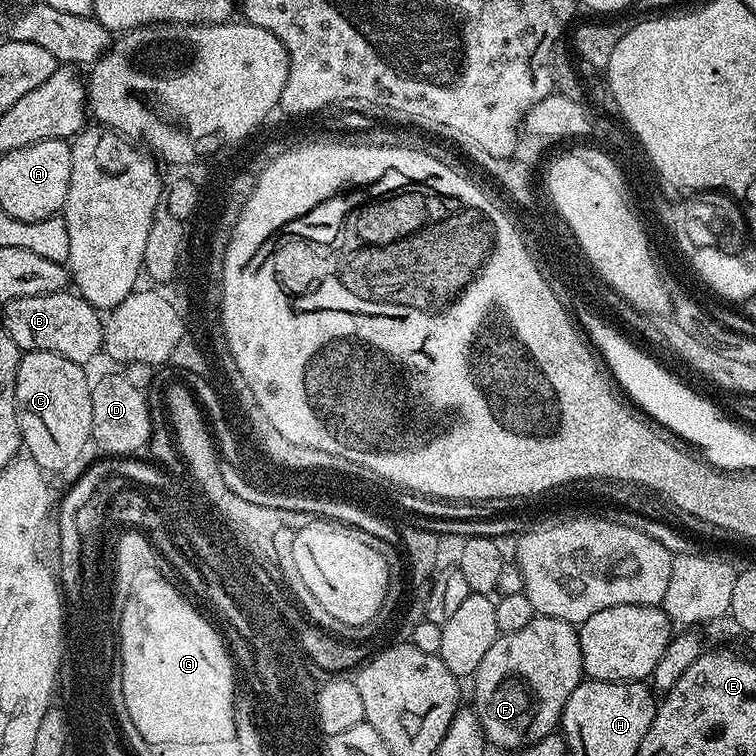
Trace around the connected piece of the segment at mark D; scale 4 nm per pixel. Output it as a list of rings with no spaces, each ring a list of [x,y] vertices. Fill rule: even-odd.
[[[123,374],[104,376],[92,384],[92,439],[102,453],[112,458],[132,458],[152,440],[152,412],[148,409],[149,397],[139,392]]]

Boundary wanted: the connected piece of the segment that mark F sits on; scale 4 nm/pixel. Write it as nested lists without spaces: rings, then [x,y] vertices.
[[[535,616],[530,626],[514,630],[514,634],[496,637],[494,646],[482,658],[472,684],[472,696],[476,699],[474,711],[484,731],[484,739],[489,745],[515,750],[525,748],[542,738],[553,735],[560,723],[560,715],[566,706],[566,698],[574,694],[581,680],[585,679],[582,662],[582,646],[577,625],[567,624],[558,618]]]

